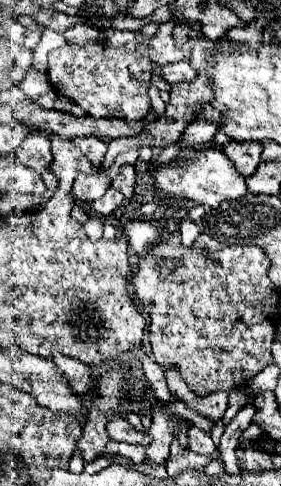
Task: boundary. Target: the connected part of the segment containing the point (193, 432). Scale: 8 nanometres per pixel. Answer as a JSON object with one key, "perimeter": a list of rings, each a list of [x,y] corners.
{"perimeter":[[[197,426],[189,428],[187,438],[189,438],[189,450],[193,450],[197,454],[213,454],[217,450],[211,436],[207,432],[203,432],[201,428],[197,428]]]}

